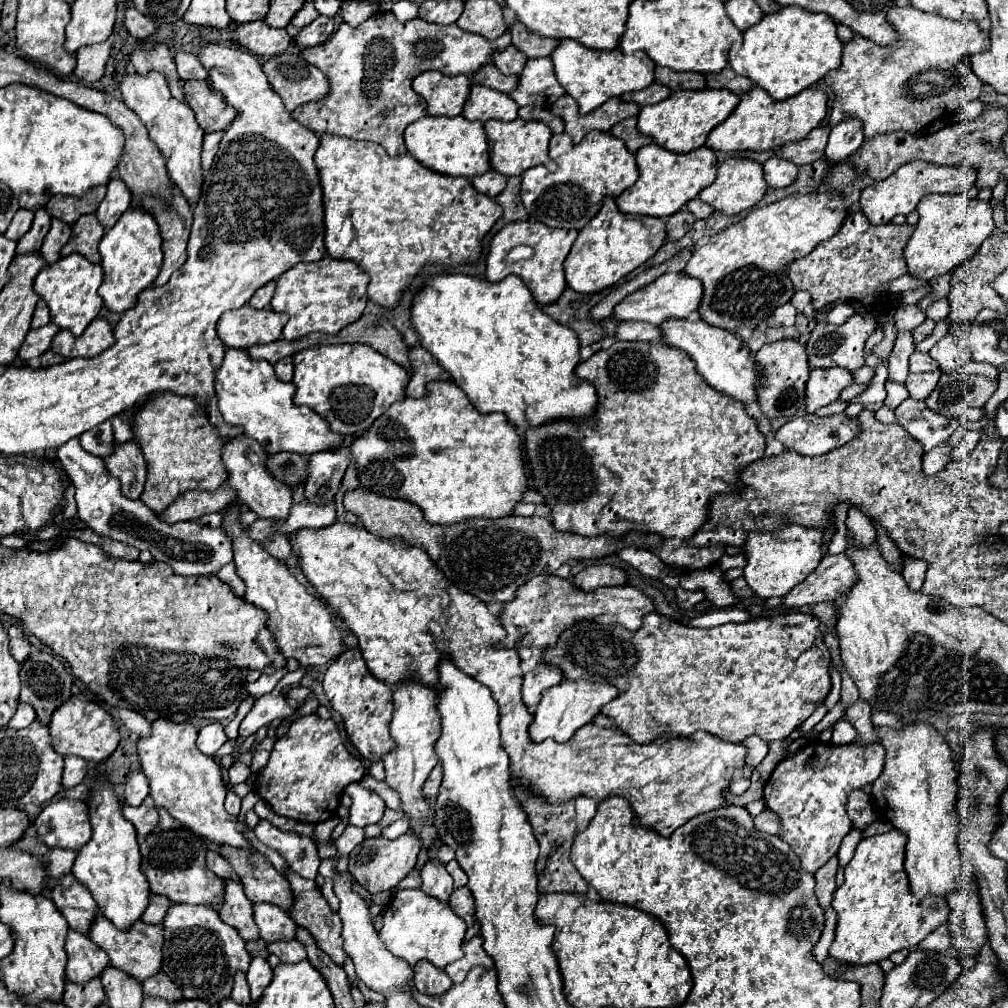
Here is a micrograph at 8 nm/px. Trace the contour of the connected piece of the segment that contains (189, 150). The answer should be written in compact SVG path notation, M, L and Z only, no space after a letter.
M151 71L149 75L127 75L121 83L123 101L129 109L137 113L141 123L147 127L151 141L161 151L169 177L185 199L195 205L201 197L201 185L203 185L203 169L201 169L201 147L203 147L203 129L195 121L195 113L189 109L187 103L175 101L175 97L169 93L167 81L163 75Z

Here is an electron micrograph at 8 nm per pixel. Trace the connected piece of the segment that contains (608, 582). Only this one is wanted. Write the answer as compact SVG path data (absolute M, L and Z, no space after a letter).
M591 565L575 575L575 585L583 591L593 591L597 587L613 587L625 585L627 573L621 567L613 565Z

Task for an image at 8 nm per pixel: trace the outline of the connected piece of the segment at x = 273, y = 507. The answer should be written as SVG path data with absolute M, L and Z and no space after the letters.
M241 435L233 441L229 441L223 449L223 463L229 471L229 487L233 487L239 495L239 501L245 503L253 513L257 513L259 519L271 519L271 521L285 521L289 517L289 509L293 505L289 487L275 481L267 469L265 469L267 453L257 445L257 441Z

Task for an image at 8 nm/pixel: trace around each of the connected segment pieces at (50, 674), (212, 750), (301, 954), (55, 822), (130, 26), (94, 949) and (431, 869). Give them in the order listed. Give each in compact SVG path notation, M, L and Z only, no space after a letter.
M31 655L21 665L21 701L33 705L37 719L49 725L51 715L57 707L69 701L73 687L73 677L67 673L65 665L49 655Z
M211 723L207 727L203 727L199 731L197 737L197 749L209 757L213 757L217 753L217 749L227 741L225 733L223 733L223 725L221 723Z
M293 939L293 941L277 941L277 943L269 943L269 953L277 955L283 963L299 963L303 959L307 959L307 951L305 947Z
M53 799L33 823L37 837L49 847L79 851L93 835L89 805L75 799Z
M127 7L127 11L125 11L125 27L139 41L147 41L151 35L157 33L155 23L149 17L145 17L143 13L139 13L135 7Z
M69 931L65 951L69 955L67 961L67 979L73 983L87 983L93 977L99 977L105 967L109 967L109 957L103 949L99 949L89 937Z
M429 861L425 863L425 867L421 869L421 891L429 897L435 897L439 901L449 901L451 893L453 893L453 879L445 869L445 863L441 861Z

